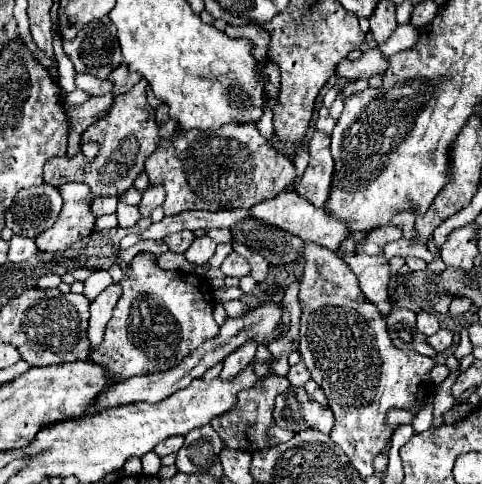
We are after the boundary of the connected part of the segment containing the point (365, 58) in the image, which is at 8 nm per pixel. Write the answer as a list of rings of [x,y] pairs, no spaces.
[[[367,49],[357,61],[341,61],[335,67],[335,75],[355,81],[355,79],[369,79],[375,73],[383,73],[387,69],[387,57],[379,53],[379,49]]]

